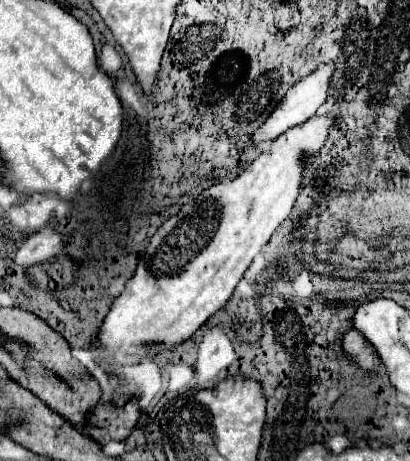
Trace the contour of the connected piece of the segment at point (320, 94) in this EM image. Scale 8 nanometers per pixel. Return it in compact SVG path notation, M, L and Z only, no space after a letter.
M325 63L307 77L303 77L297 85L293 85L283 97L283 101L277 105L277 109L271 113L267 123L263 123L259 131L255 131L253 141L255 143L271 141L279 137L283 131L287 131L287 127L293 127L295 123L303 123L309 117L313 117L315 111L327 99L327 91L335 71L337 65Z

